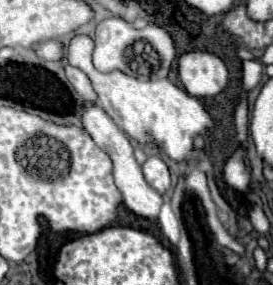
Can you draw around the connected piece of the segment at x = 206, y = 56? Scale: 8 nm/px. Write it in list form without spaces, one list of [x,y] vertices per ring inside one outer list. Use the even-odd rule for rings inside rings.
[[[187,51],[179,57],[179,81],[193,97],[215,97],[229,81],[225,63],[209,51]]]

